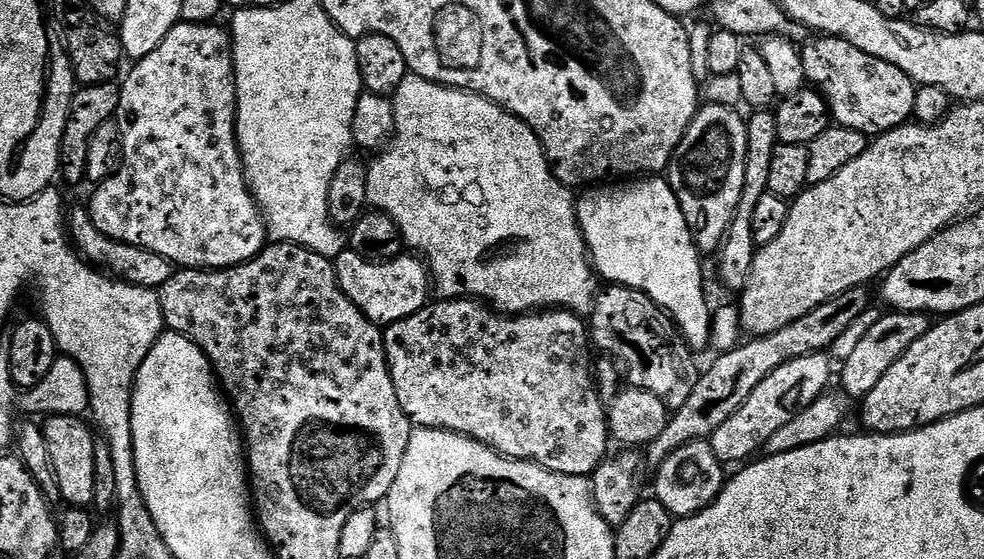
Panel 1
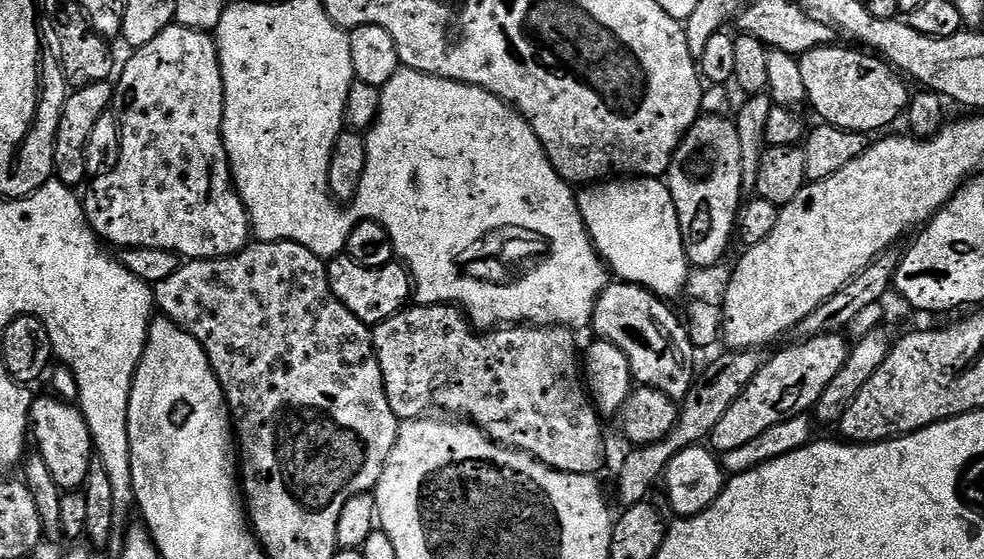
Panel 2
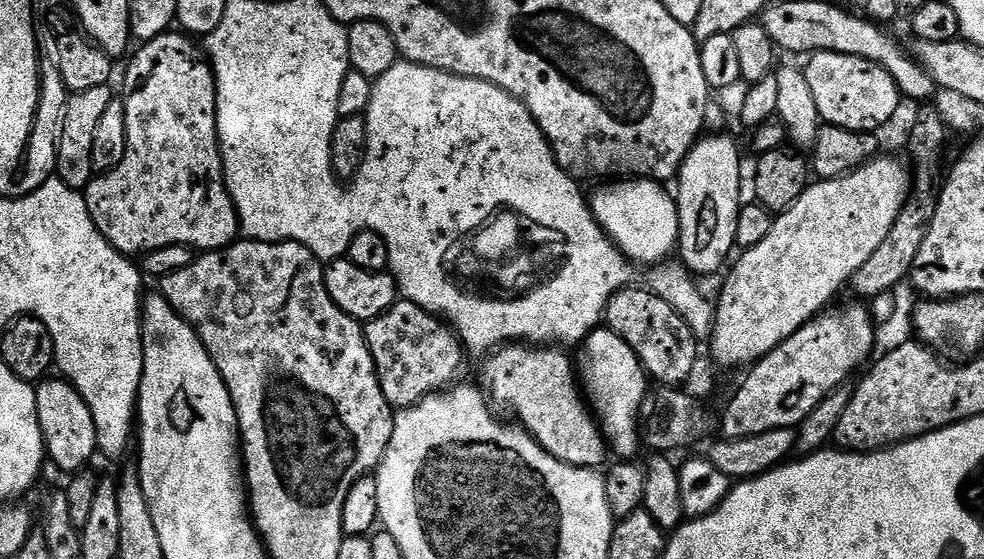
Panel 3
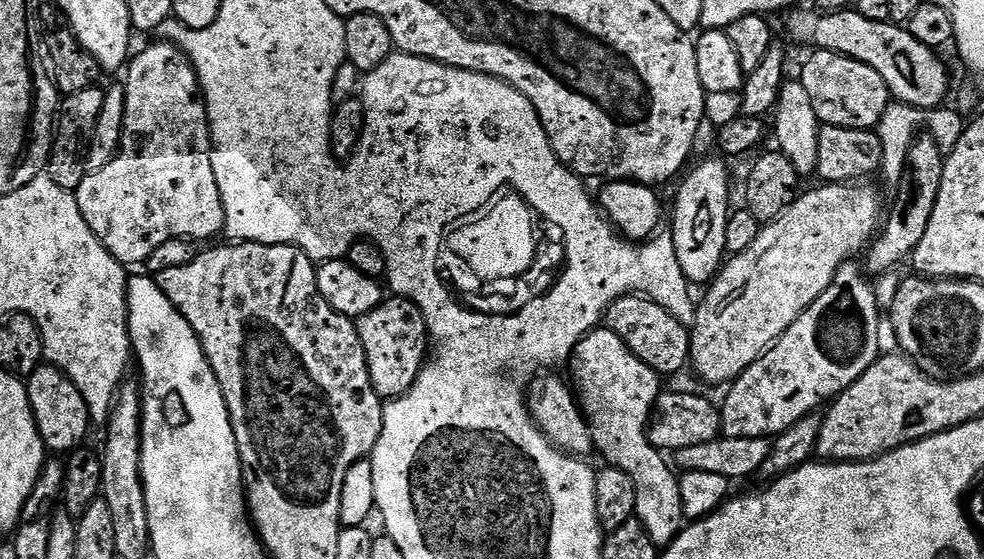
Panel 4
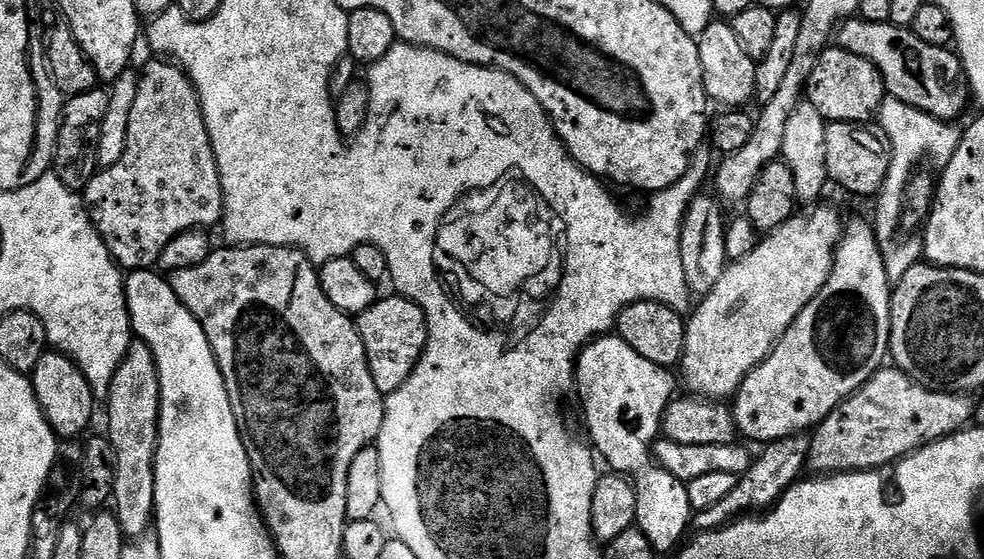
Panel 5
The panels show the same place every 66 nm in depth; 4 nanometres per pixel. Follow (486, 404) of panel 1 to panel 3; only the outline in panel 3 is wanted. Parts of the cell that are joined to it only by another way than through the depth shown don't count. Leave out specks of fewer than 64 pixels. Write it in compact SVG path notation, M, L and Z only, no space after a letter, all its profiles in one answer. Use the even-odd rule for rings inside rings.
M401 299L378 318L367 321L363 325L363 330L368 349L376 363L376 373L380 379L382 394L386 394L386 402L392 405L393 409L413 408L418 402L441 391L445 385L457 379L455 376L459 374L460 367L464 364L466 349L455 331L441 317L432 315L422 306L409 300ZM523 342L501 346L485 359L489 360L485 362L484 369L480 372L479 383L497 409L505 408L517 416L515 419L519 427L529 432L536 443L542 446L542 450L546 450L551 456L570 466L599 469L600 463L610 456L610 449L604 443L600 425L596 423L596 417L592 415L584 399L573 357L567 356L564 352L567 351L560 346L533 346Z

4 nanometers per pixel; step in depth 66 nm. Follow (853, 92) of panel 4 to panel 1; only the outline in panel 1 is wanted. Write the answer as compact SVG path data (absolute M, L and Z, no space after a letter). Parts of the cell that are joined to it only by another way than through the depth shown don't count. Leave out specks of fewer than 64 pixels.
M833 36L809 39L800 57L805 81L824 97L831 119L839 127L883 134L909 123L918 85L898 66L890 66L890 62L882 62L882 58L874 58L874 54L866 54Z

